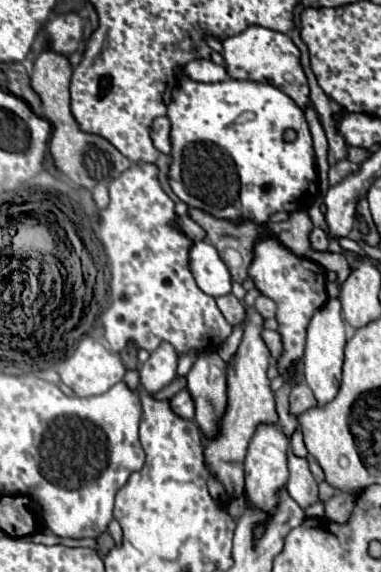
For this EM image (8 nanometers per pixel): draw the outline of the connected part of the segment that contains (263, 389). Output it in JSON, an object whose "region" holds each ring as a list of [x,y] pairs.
{"region":[[[251,308],[247,314],[243,342],[227,366],[227,398],[229,398],[229,402],[227,402],[227,416],[223,416],[223,436],[219,436],[219,440],[205,442],[205,460],[211,466],[217,480],[223,482],[223,486],[229,494],[241,494],[245,490],[243,460],[245,460],[249,438],[253,436],[257,424],[259,422],[275,422],[277,424],[275,400],[273,400],[273,392],[269,388],[269,378],[267,378],[267,366],[269,366],[271,356],[269,356],[267,346],[261,340],[261,330],[263,330],[263,318]]]}

